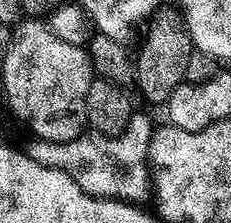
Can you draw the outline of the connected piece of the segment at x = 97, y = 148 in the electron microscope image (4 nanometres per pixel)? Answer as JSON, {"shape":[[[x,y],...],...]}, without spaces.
{"shape":[[[131,114],[128,125],[118,135],[100,135],[97,133],[83,133],[72,141],[53,143],[47,139],[35,138],[34,143],[25,144],[24,150],[32,157],[32,161],[40,161],[40,165],[48,165],[52,169],[60,169],[84,189],[84,193],[95,195],[101,199],[121,199],[123,203],[143,202],[142,198],[149,196],[152,191],[152,172],[149,165],[150,139],[156,130],[153,123],[146,115]]]}

